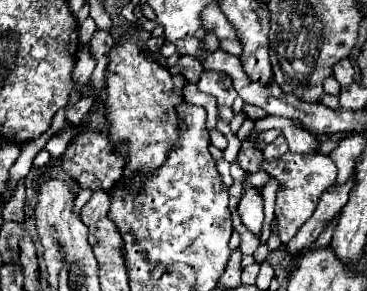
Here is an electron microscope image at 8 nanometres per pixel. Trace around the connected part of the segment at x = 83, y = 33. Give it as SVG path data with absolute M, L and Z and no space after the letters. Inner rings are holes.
M87 18L85 21L79 24L78 35L80 43L83 45L89 44L93 33L97 30L96 24L92 18Z

